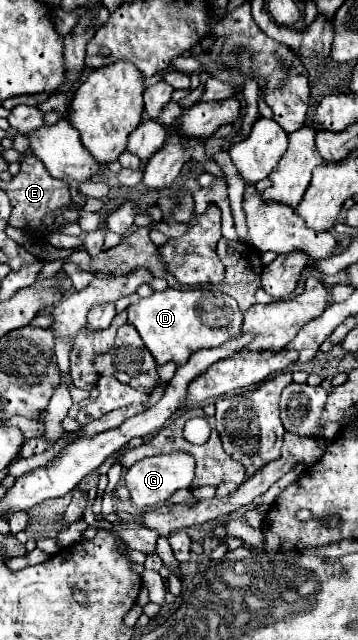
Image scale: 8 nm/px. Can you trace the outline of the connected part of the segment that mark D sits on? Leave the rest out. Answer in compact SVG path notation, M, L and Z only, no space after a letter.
M166 289L162 293L154 293L148 299L140 299L138 303L128 307L128 323L132 323L148 351L154 355L158 365L174 361L184 365L188 357L206 347L220 347L240 333L242 327L242 311L238 303L214 289Z

